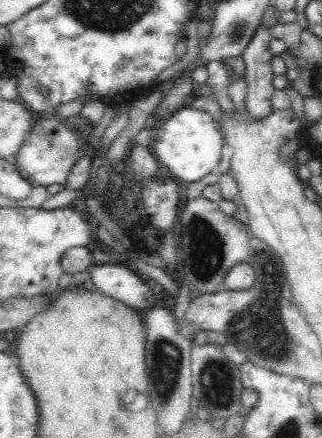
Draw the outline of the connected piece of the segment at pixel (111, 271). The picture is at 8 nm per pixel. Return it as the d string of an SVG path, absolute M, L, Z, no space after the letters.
M93 263L88 269L89 286L111 296L130 308L143 309L155 305L155 295L145 283L145 277L125 263Z

